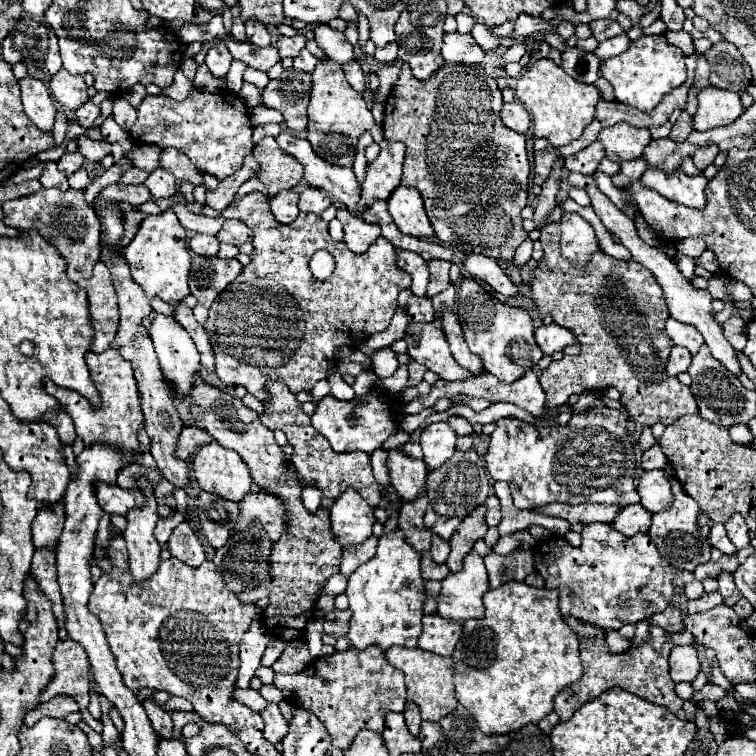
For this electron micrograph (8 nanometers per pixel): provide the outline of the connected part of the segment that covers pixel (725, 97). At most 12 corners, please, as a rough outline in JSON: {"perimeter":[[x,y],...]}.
{"perimeter":[[707,86],[697,94],[695,130],[727,126],[743,114],[741,96]]}

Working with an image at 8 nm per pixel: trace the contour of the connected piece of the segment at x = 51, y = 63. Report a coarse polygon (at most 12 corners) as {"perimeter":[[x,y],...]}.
{"perimeter":[[49,36],[45,66],[53,76],[63,66],[57,36]]}

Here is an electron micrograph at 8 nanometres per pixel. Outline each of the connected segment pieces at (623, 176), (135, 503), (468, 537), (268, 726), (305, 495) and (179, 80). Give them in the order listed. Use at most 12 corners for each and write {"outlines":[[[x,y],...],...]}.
{"outlines":[[[645,158],[623,162],[611,179],[617,188],[637,182],[647,170]],[[99,482],[97,500],[107,514],[127,516],[143,508],[137,488]],[[485,506],[475,508],[451,536],[447,566],[459,572],[473,544],[487,534]],[[269,702],[261,716],[263,736],[277,744],[287,734],[287,722],[277,704]],[[305,488],[301,492],[305,508],[313,512],[321,506],[323,494]],[[181,70],[165,94],[185,100],[195,84]]]}

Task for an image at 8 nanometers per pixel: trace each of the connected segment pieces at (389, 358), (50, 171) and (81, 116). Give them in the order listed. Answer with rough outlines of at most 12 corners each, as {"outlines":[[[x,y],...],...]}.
{"outlines":[[[391,348],[373,356],[377,378],[392,376],[399,363]],[[49,162],[39,182],[43,188],[69,190],[67,178]],[[85,102],[75,112],[83,128],[91,128],[99,114],[99,106]]]}

